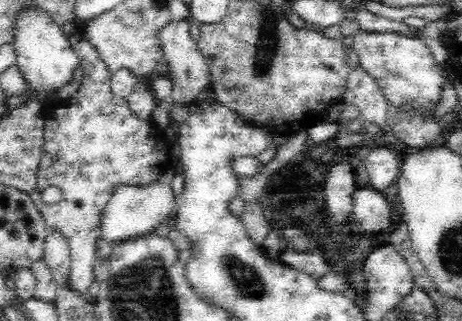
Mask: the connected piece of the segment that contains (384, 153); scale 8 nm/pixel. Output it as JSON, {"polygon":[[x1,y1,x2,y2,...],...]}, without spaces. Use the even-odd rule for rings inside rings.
{"polygon":[[366,147,366,169,368,169,368,187,374,191,384,191,400,177,402,155,396,155,392,147],[390,149,390,151,388,151]]}

